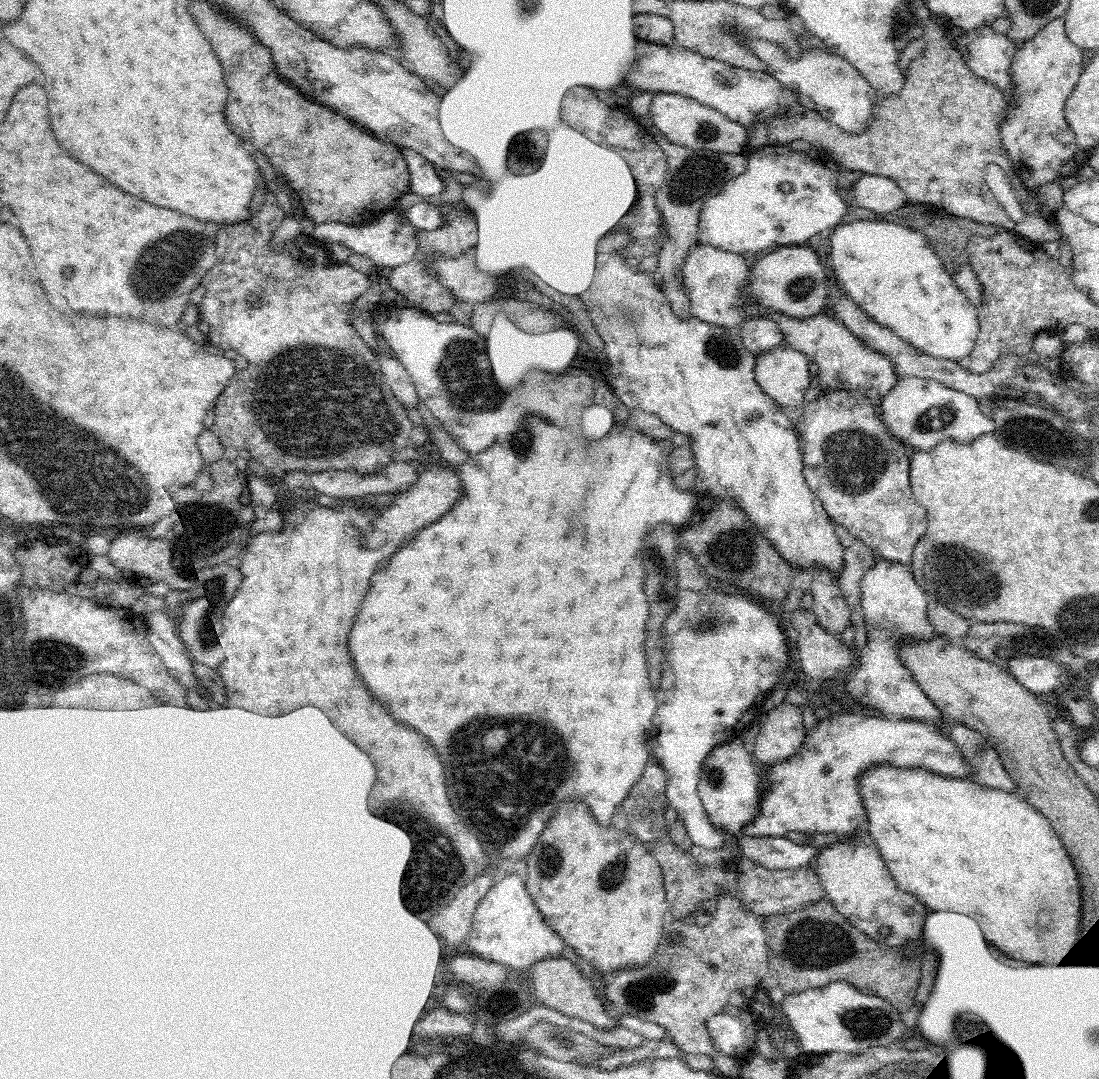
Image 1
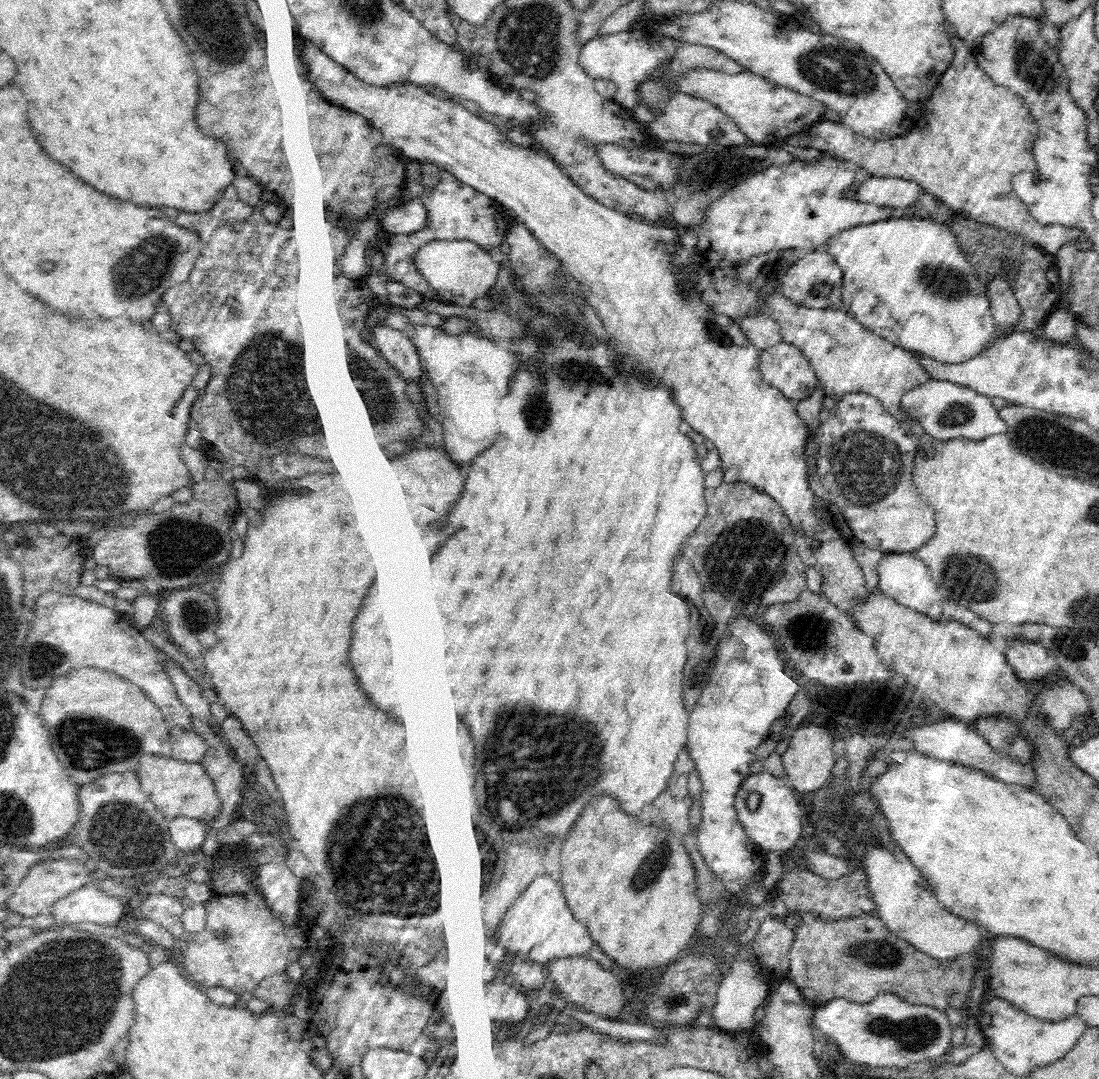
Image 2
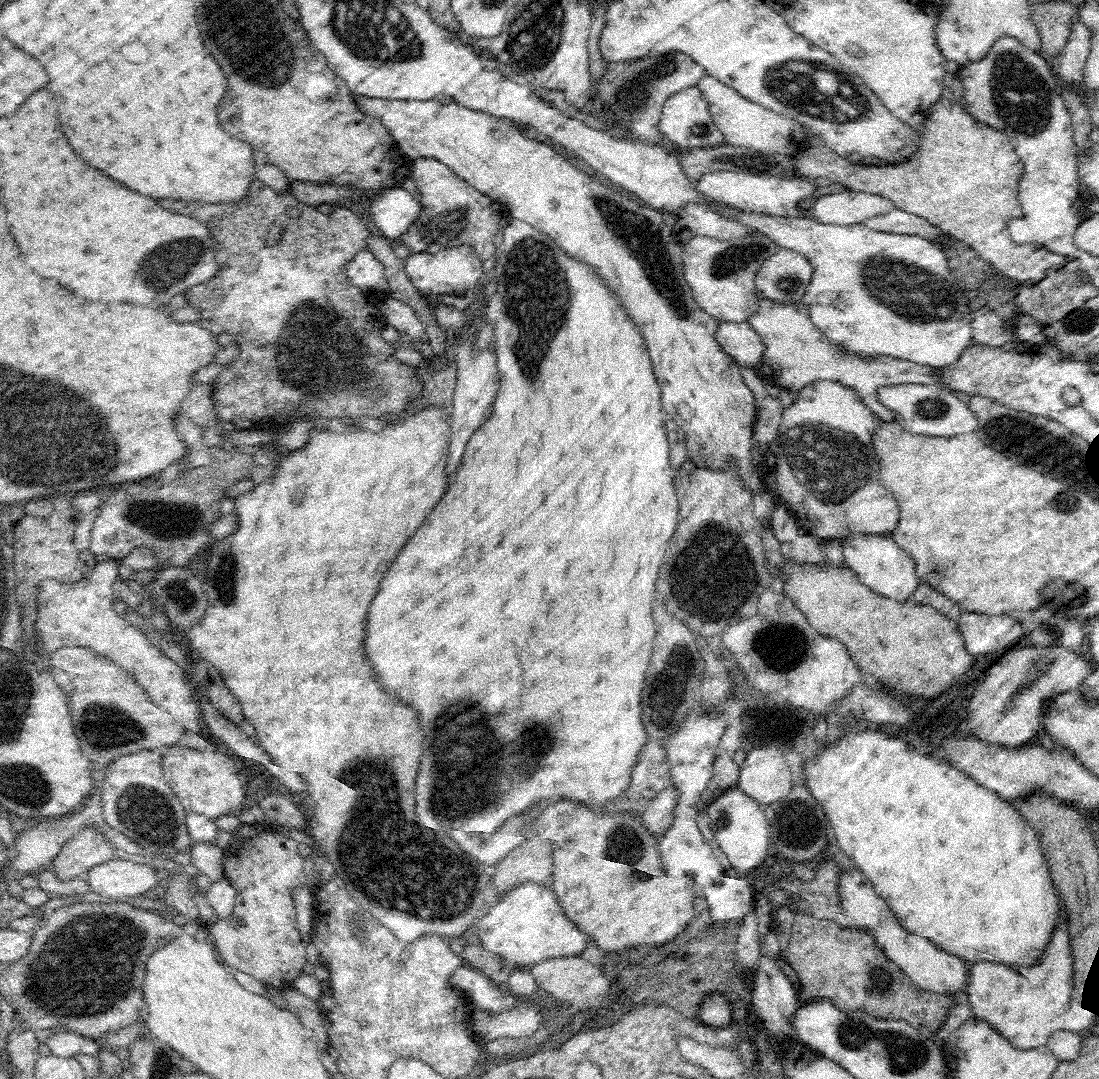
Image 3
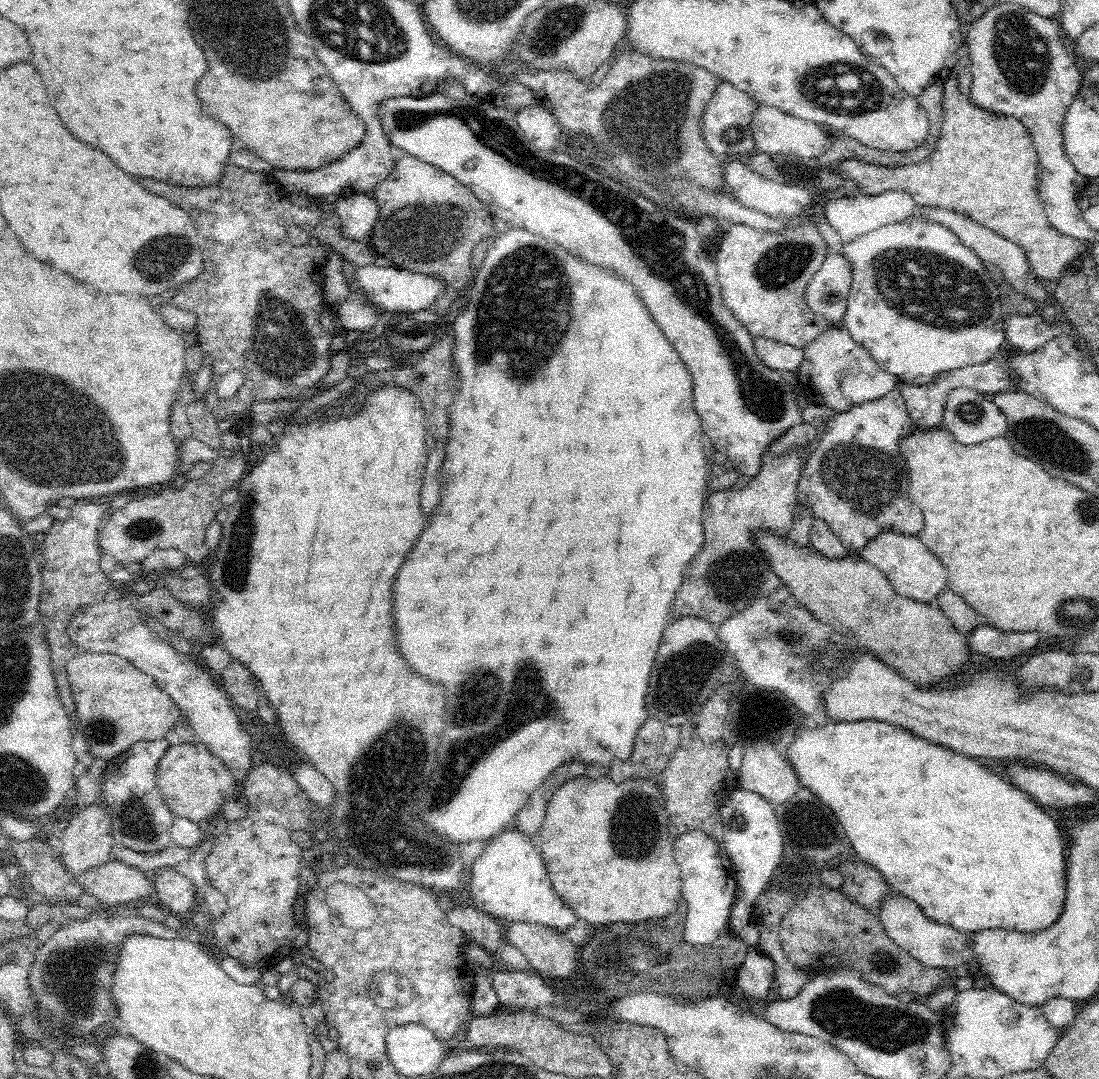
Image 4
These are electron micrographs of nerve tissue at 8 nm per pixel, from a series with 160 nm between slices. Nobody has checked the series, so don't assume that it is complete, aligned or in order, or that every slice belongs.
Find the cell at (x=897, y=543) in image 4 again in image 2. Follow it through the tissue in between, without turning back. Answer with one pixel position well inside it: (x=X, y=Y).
(x=905, y=578)

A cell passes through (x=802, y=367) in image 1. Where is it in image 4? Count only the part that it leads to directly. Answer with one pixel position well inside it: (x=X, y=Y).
(x=780, y=358)

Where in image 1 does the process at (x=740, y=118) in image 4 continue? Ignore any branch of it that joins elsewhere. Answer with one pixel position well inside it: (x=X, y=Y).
(x=686, y=122)

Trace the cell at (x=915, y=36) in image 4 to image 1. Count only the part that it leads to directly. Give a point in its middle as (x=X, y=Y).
(x=863, y=20)

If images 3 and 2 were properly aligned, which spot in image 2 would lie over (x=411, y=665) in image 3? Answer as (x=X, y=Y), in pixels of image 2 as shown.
(x=461, y=660)

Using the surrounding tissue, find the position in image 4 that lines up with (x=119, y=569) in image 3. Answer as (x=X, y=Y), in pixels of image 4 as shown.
(x=138, y=578)

